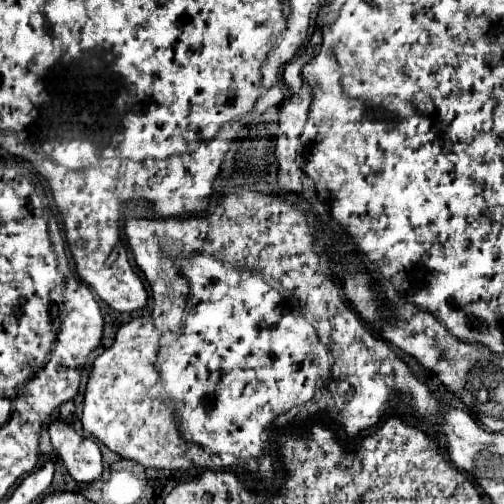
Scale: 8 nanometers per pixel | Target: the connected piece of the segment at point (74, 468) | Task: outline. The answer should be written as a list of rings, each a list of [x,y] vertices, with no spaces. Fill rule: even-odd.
[[[63,420],[49,426],[49,436],[53,448],[75,482],[91,484],[93,480],[101,478],[101,452],[95,440],[77,434]]]

